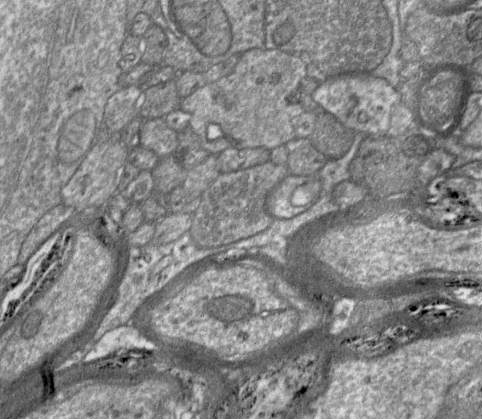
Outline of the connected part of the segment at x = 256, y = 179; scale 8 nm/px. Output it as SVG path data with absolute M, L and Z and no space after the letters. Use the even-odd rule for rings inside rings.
M270 160L244 170L221 173L201 194L201 203L193 214L190 228L193 242L199 248L212 248L254 236L266 230L274 218L266 209L271 190L280 183L289 170Z

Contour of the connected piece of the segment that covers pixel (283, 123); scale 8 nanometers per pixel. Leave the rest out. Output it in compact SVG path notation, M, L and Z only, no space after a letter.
M258 47L252 48L240 55L240 59L236 64L233 71L217 81L209 82L205 84L203 87L197 89L191 95L183 98L180 102L180 109L186 111L191 114L191 119L189 122L189 126L195 131L195 133L199 136L200 144L209 154L218 155L220 152L227 148L236 148L236 149L246 149L246 148L266 148L268 150L272 150L280 145L285 145L288 141L296 138L295 130L293 126L293 120L297 116L299 116L305 109L294 101L300 101L297 99L296 95L291 97L291 100L287 99L287 96L292 91L297 91L300 86L300 82L303 78L307 76L307 64L298 56L298 54L293 54L289 52L285 52L278 49L266 48L266 47Z

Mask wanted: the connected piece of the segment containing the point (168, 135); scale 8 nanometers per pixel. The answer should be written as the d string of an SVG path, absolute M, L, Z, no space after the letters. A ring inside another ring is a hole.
M164 118L147 119L140 129L140 145L160 158L173 155L178 146L178 132L171 129Z

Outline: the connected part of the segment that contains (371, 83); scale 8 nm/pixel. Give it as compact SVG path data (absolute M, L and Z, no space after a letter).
M347 73L329 77L313 91L312 96L322 110L334 115L345 127L354 132L364 132L370 137L387 135L392 111L402 102L398 90L373 73Z

